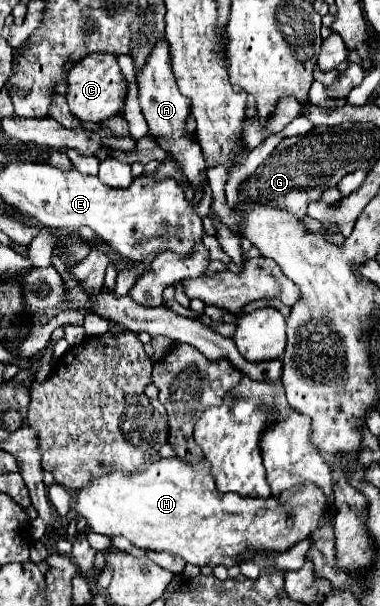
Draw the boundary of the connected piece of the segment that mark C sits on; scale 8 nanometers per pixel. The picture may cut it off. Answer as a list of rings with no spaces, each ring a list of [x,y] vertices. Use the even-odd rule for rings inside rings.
[[[94,52],[80,60],[78,66],[70,70],[66,76],[68,90],[66,90],[66,102],[70,106],[70,112],[76,114],[78,120],[92,120],[94,124],[100,124],[108,118],[112,118],[122,106],[126,96],[126,80],[122,78],[122,70],[116,62],[114,54],[108,52]]]

